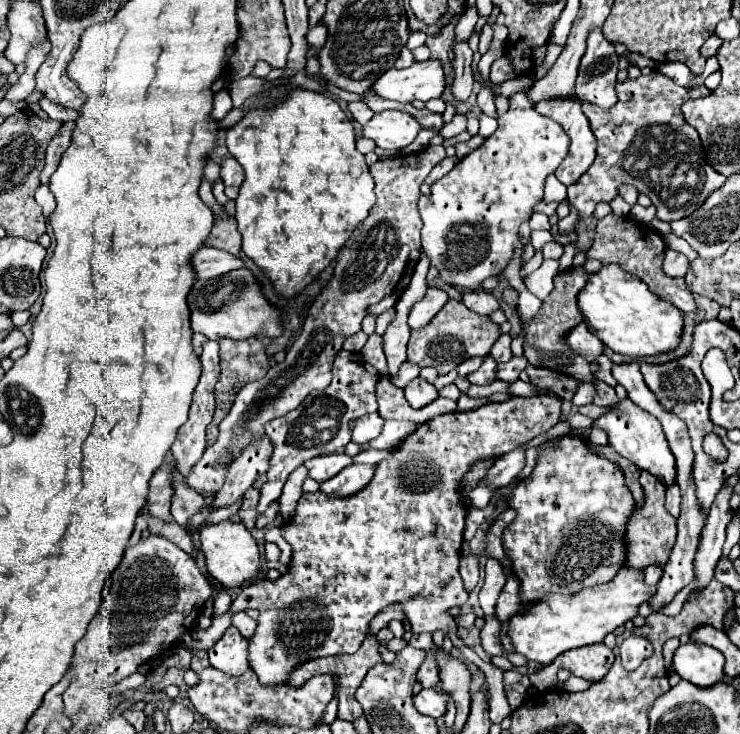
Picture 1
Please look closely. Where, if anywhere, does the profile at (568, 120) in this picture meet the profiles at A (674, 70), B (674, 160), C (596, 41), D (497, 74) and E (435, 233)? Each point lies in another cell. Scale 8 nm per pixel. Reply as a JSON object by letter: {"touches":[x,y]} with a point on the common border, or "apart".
{"A":"apart","B":{"touches":[595,144]},"C":{"touches":[577,97]},"D":"apart","E":{"touches":[563,131]}}

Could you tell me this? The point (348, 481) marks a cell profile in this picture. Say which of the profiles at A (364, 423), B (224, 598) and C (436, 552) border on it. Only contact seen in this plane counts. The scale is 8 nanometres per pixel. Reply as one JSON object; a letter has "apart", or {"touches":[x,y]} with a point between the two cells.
{"A":"apart","B":"apart","C":{"touches":[351,494]}}

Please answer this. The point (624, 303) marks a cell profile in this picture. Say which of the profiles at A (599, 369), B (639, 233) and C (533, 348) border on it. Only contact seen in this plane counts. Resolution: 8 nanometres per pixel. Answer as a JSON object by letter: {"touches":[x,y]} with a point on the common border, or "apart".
{"A":{"touches":[596,357]},"B":{"touches":[646,284]},"C":{"touches":[576,325]}}

